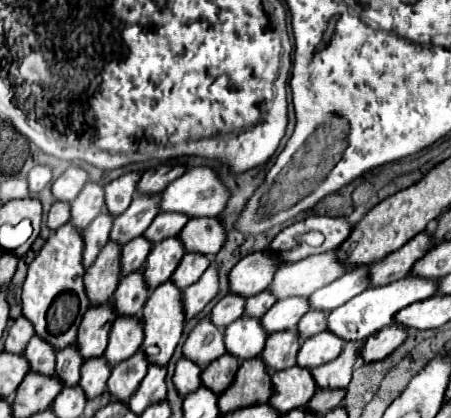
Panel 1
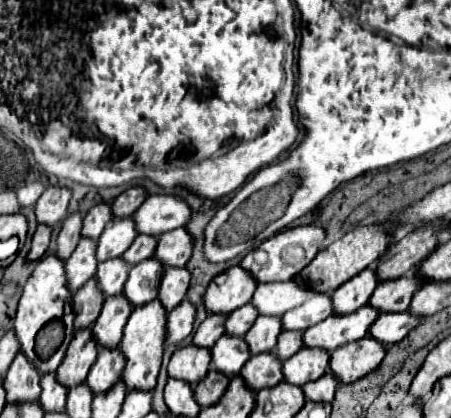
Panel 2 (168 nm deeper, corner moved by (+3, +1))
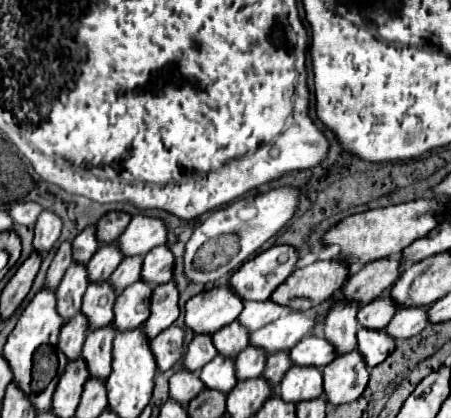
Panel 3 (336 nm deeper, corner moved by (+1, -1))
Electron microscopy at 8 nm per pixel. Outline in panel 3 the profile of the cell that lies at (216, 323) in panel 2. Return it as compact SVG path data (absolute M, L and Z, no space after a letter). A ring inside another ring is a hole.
M196 335L192 339L192 343L186 349L186 357L184 357L184 367L190 371L200 371L208 361L212 361L218 355L214 343L212 343L212 335Z

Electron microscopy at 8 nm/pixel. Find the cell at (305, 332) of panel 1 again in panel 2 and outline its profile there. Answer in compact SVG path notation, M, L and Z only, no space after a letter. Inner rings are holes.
M298 331L280 333L278 345L276 345L276 357L280 357L280 361L286 361L300 349L302 349L302 333L298 333Z

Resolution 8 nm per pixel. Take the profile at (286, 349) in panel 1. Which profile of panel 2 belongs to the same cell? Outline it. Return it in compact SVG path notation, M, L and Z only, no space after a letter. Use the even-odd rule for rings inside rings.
M274 353L254 355L248 359L248 365L244 365L240 375L248 389L256 389L258 393L260 389L274 387L282 381L282 361Z

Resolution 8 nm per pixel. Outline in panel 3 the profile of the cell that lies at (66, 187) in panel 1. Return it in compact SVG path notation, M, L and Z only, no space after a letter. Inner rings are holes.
M44 209L36 221L34 249L44 255L58 241L60 231L62 231L62 219L54 211Z

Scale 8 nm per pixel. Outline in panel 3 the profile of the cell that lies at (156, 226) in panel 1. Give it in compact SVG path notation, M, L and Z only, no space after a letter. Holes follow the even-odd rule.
M132 255L132 257L126 257L118 265L114 275L110 275L110 283L114 283L116 291L120 293L124 287L128 287L130 283L138 281L140 273L142 273L142 257L140 255Z

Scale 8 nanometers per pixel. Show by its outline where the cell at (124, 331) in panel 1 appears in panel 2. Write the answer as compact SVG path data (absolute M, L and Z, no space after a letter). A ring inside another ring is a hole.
M100 349L98 359L86 377L86 385L90 387L92 395L106 393L108 389L112 389L112 385L120 379L122 369L124 369L124 357L118 349L112 351Z

